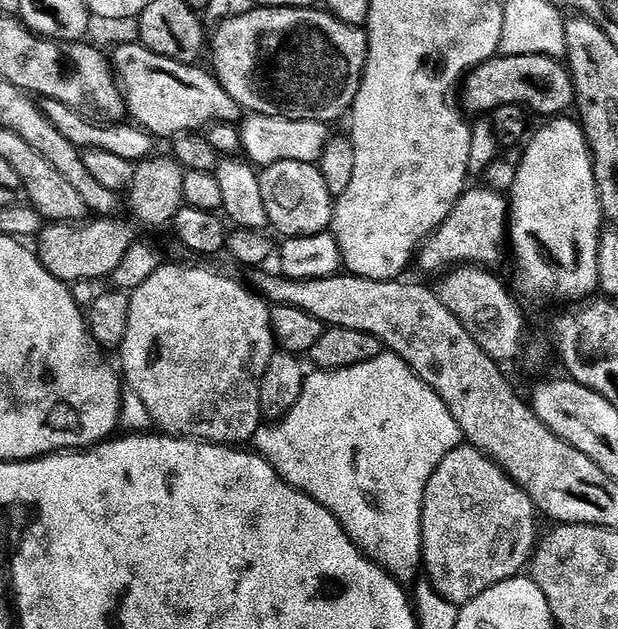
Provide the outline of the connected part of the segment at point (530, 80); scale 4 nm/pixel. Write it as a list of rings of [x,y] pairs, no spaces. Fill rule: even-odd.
[[[524,53],[517,56],[497,54],[483,61],[463,77],[465,113],[485,112],[491,114],[503,104],[527,106],[533,112],[541,112],[544,118],[559,117],[574,102],[572,73],[559,59],[542,53]],[[532,108],[533,110],[532,110]]]

